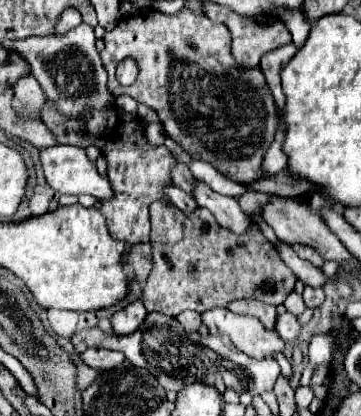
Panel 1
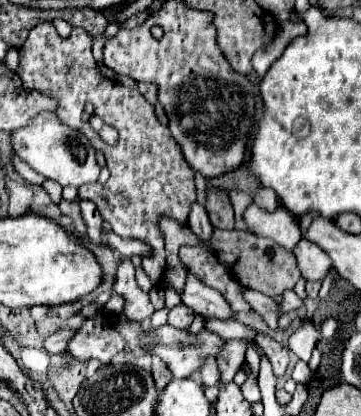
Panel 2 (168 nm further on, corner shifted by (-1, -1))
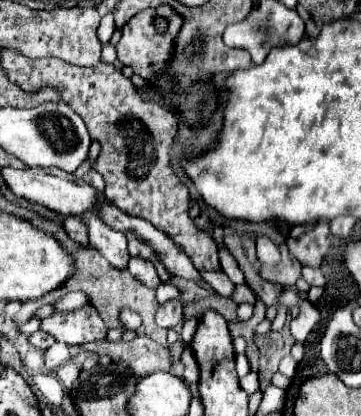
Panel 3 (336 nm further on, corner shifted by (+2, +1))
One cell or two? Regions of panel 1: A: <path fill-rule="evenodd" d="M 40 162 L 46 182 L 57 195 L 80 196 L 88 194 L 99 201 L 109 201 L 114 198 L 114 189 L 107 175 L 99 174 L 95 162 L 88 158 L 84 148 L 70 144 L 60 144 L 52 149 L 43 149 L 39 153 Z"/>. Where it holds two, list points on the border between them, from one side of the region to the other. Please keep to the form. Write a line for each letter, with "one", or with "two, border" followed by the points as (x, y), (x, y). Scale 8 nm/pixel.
A: one

